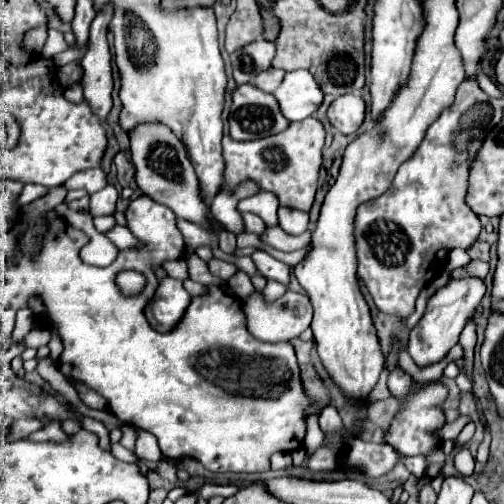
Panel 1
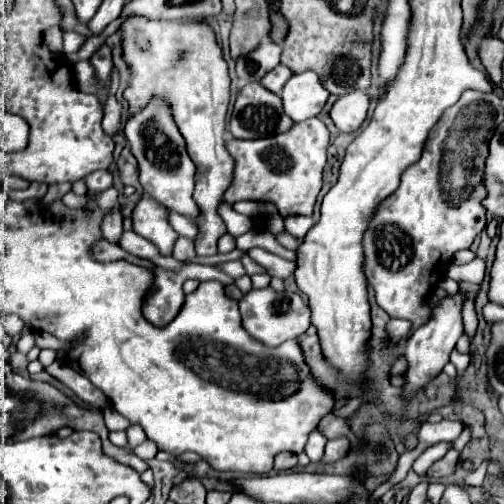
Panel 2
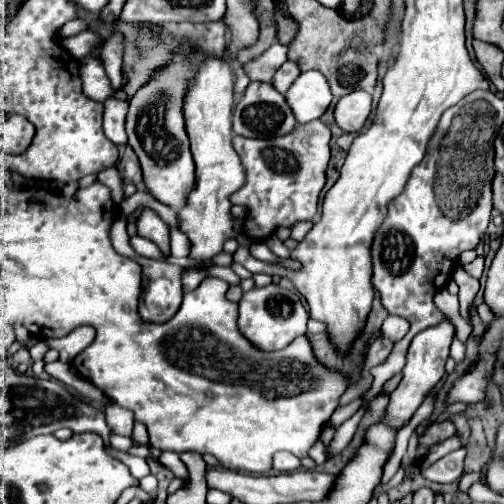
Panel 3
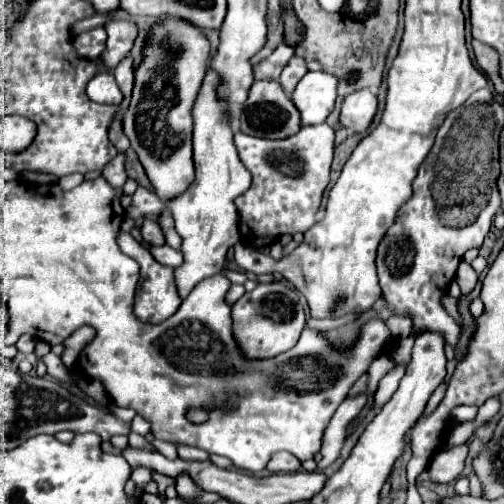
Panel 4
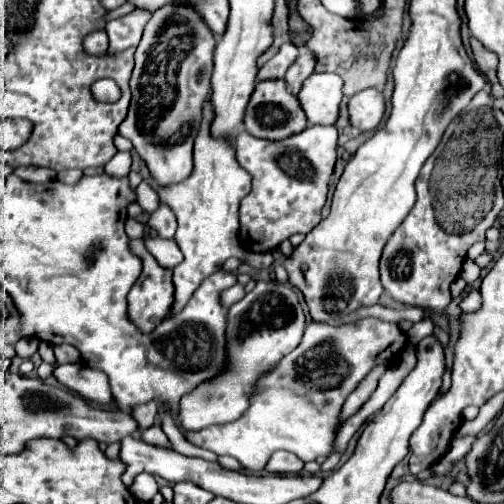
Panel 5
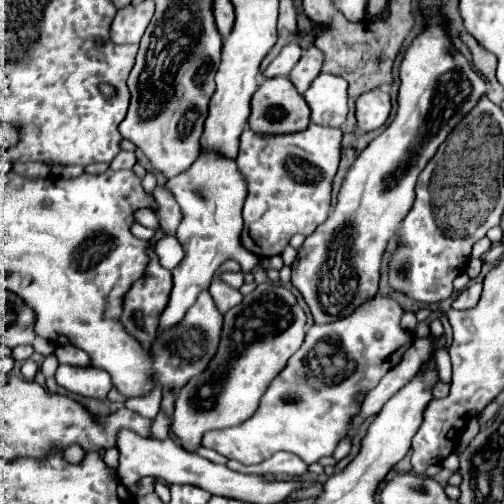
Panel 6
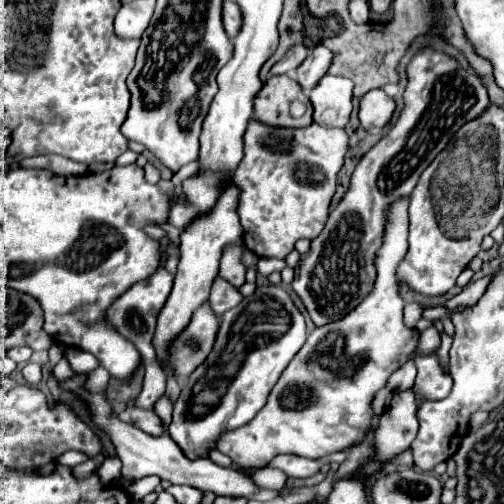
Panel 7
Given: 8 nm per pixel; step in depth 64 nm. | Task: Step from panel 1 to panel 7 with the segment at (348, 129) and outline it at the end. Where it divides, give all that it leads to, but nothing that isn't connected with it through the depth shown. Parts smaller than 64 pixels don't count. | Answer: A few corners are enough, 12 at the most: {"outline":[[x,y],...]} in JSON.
{"outline":[[370,90],[360,100],[366,130],[384,128],[396,110],[384,90]]}

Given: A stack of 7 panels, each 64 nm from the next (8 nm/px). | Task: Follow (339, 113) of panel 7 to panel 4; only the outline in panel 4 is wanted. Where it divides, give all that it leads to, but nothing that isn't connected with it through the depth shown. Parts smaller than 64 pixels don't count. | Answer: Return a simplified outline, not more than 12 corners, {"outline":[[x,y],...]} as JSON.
{"outline":[[308,72],[290,96],[302,124],[334,110],[336,76]]}

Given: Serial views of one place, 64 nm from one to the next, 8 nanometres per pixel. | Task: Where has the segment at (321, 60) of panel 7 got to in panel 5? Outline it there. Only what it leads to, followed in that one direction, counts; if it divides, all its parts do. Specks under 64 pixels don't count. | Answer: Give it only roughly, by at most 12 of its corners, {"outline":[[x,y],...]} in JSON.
{"outline":[[302,50],[284,80],[292,94],[314,72],[316,58]]}

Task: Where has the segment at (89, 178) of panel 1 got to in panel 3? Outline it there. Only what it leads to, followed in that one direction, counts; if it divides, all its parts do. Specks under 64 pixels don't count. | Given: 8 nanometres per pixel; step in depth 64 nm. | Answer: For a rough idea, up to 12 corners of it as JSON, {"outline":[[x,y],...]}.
{"outline":[[116,166],[98,172],[98,180],[112,190],[116,204],[124,202],[124,182]]}

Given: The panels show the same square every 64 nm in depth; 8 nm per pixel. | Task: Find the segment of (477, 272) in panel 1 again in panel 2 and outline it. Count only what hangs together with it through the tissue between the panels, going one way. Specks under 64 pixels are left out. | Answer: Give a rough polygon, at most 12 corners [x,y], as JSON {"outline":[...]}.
{"outline":[[476,257],[465,265],[451,263],[446,277],[481,285],[485,261]]}

